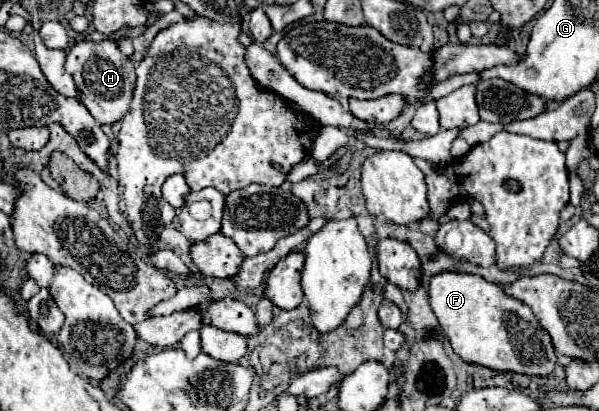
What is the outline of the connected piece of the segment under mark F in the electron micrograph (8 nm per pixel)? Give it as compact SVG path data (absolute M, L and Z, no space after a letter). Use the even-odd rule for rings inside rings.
M439 273L431 279L429 303L453 351L465 363L531 377L551 375L557 355L549 333L539 325L525 303L505 295L499 285L489 283L479 275Z

